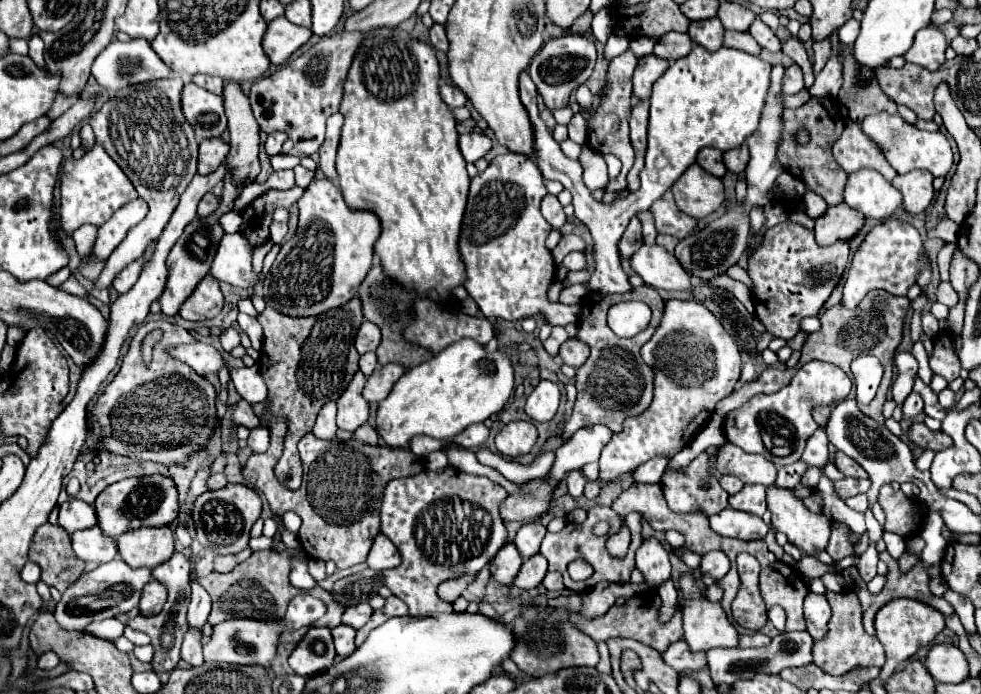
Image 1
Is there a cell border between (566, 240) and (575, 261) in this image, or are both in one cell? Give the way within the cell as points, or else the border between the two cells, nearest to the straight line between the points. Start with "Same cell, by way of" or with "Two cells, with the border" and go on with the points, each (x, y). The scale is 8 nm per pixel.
Two cells, with the border (562, 263), (563, 259), (567, 256), (567, 254), (571, 253), (572, 251), (584, 252)

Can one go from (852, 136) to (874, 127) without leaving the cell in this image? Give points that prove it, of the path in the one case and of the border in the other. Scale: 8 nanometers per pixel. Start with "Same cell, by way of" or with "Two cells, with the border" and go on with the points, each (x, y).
Two cells, with the border (860, 124), (861, 131), (870, 140), (873, 140), (874, 144), (878, 145), (878, 148), (882, 151), (882, 156), (885, 156), (889, 164)

